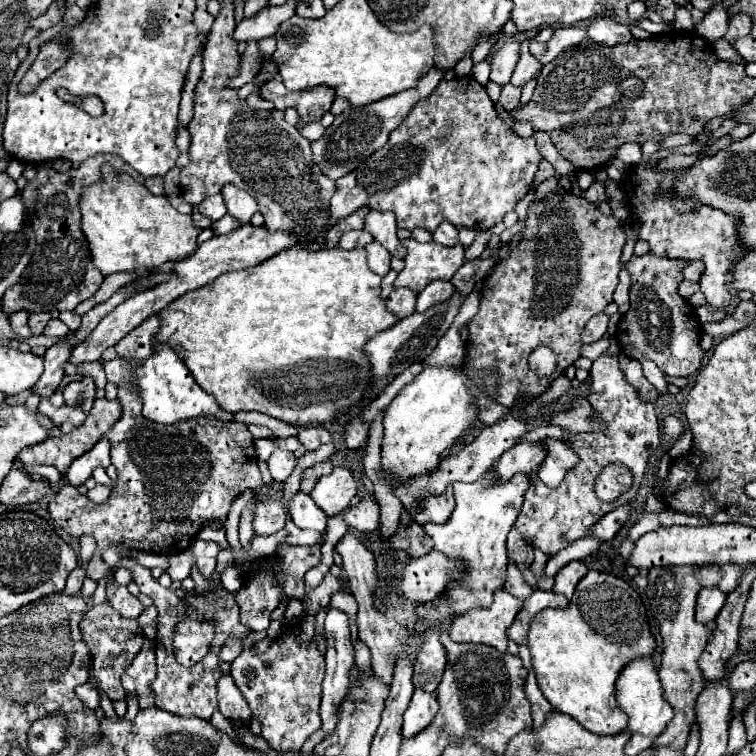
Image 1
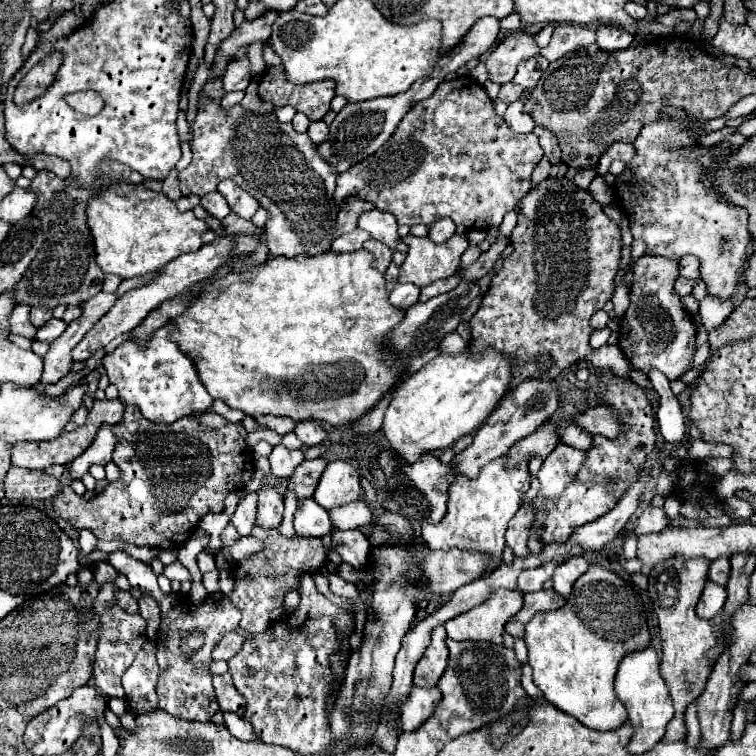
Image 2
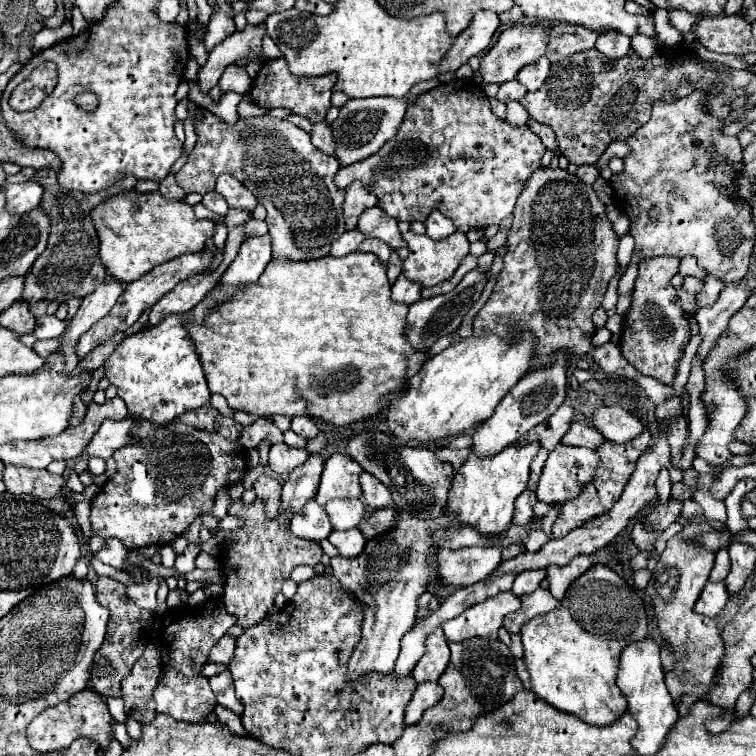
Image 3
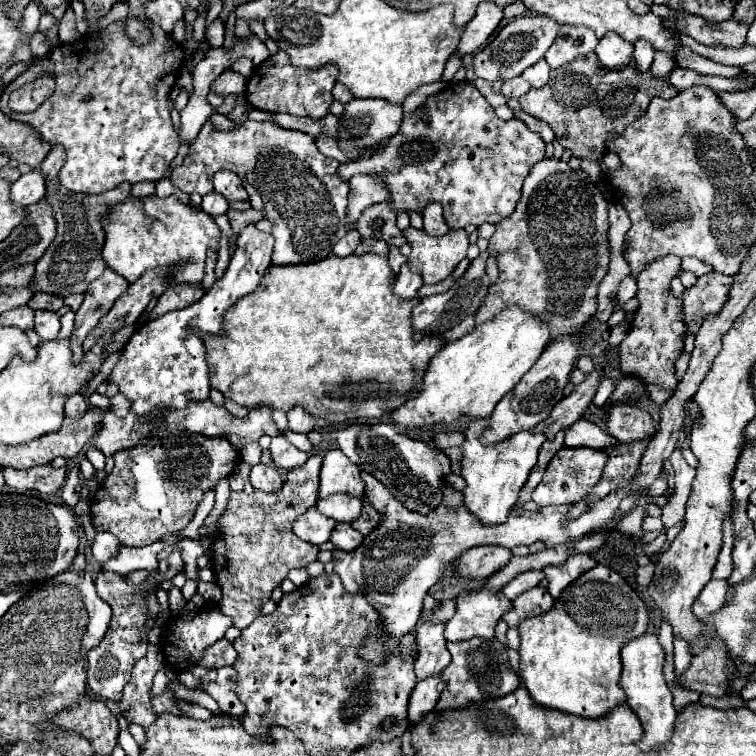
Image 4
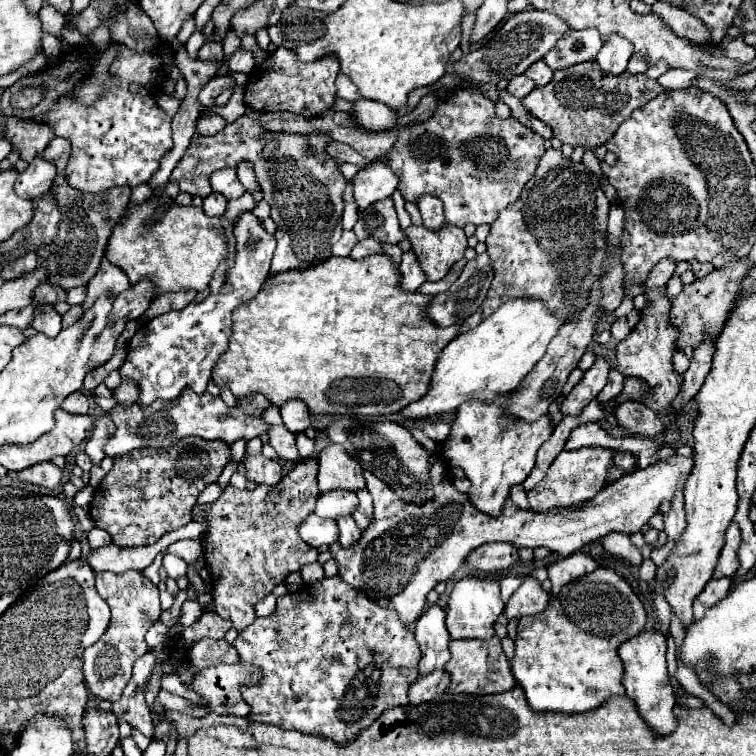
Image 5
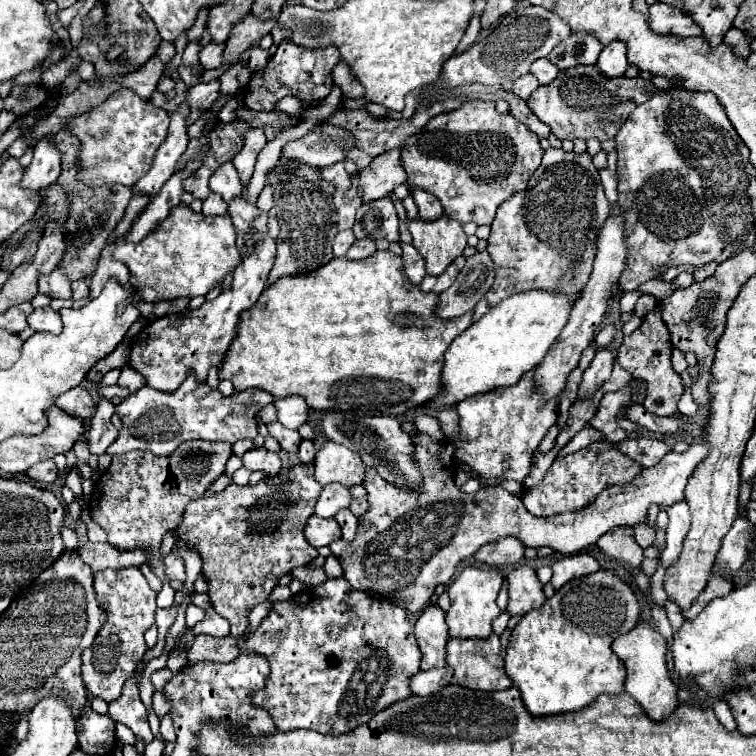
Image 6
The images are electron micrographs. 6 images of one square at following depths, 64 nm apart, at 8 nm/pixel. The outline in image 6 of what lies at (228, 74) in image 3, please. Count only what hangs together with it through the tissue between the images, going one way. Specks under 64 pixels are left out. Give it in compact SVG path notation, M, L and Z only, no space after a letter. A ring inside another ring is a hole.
M212 80L208 84L196 84L196 86L188 88L188 94L182 102L190 108L188 124L198 120L212 106L212 100L218 98L218 92L220 92L220 82L218 80Z

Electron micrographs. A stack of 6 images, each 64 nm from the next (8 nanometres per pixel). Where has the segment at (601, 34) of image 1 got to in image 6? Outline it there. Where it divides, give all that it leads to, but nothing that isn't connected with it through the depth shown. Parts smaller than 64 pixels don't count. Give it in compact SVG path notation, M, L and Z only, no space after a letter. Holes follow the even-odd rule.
M612 42L612 44L604 46L596 66L600 68L600 72L604 76L612 76L612 78L622 76L626 72L626 68L628 68L628 62L626 62L626 44L624 42Z

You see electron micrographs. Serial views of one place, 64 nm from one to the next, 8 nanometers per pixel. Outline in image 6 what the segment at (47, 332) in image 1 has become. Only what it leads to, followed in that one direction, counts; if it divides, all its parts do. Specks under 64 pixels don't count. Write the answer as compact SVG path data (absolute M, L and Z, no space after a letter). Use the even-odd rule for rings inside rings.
M36 308L28 316L28 326L34 332L52 332L52 334L62 332L62 320L60 320L58 312L54 312L52 308Z

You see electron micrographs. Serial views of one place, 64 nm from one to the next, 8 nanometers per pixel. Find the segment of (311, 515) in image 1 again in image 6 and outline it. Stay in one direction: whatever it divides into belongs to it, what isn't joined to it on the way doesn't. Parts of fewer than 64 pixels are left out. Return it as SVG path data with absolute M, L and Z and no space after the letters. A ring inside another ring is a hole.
M316 514L310 516L304 528L304 536L314 548L328 546L332 540L342 538L342 534L338 532L338 522L334 518L320 518Z

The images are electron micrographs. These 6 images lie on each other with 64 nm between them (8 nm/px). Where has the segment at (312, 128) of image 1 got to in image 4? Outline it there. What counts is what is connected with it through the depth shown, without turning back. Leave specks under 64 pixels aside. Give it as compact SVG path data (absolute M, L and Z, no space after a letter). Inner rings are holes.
M318 136L316 138L316 144L318 144L318 150L324 154L324 156L330 156L330 158L336 158L340 162L348 162L348 160L354 160L354 158L348 158L342 148L338 146L338 140L334 138L328 138L328 136Z

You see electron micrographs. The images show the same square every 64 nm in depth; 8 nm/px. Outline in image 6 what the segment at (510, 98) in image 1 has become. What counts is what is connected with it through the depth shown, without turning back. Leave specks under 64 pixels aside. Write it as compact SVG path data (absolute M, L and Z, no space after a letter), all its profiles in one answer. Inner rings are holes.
M528 74L526 78L520 78L520 80L516 80L516 82L514 82L512 92L514 92L516 96L520 96L522 100L528 100L528 98L530 98L530 94L532 94L538 86L540 86L540 84L538 84L538 80L534 80L534 76L532 76L532 74Z

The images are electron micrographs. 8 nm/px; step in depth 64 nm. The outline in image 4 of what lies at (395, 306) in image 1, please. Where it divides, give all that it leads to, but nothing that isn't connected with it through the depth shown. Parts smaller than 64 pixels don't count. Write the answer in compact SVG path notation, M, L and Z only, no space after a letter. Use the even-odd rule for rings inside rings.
M402 264L400 274L396 276L396 284L394 284L394 292L400 298L416 298L418 288L424 284L424 280L420 276L416 276L416 272L410 270L410 264Z

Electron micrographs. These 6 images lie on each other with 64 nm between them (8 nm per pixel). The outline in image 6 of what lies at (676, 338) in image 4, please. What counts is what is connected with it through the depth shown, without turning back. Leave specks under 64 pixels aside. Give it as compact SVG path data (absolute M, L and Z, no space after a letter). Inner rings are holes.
M652 310L644 316L642 326L624 338L622 346L618 348L618 364L626 368L634 378L646 380L646 400L644 408L656 416L674 416L678 412L678 402L684 394L684 384L680 374L672 368L670 362L670 332L660 318L660 310Z

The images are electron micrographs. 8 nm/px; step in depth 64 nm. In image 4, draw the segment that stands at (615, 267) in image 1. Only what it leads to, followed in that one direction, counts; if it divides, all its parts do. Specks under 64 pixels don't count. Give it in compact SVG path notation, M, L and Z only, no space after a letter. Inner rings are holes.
M542 158L534 164L532 172L524 180L522 198L516 204L516 210L496 224L496 232L488 240L488 248L494 248L498 262L498 282L490 286L488 296L484 298L480 310L476 312L476 324L492 320L502 308L510 304L520 304L528 312L538 314L548 322L552 338L572 332L588 334L588 322L596 312L596 294L598 284L602 282L608 270L608 202L600 188L588 178L584 170L572 170L568 162L556 158ZM652 383L646 384L646 389L649 393L649 398L659 406L663 406L665 402L672 397L674 391L664 390Z

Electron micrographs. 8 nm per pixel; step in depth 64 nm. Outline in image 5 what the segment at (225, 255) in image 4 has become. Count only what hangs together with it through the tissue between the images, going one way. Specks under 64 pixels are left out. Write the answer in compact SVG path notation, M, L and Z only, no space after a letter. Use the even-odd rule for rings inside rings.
M221 262L220 266L218 266L218 270L214 273L213 279L209 284L211 294L217 294L224 285L226 278L225 273L229 267L227 265L228 262Z

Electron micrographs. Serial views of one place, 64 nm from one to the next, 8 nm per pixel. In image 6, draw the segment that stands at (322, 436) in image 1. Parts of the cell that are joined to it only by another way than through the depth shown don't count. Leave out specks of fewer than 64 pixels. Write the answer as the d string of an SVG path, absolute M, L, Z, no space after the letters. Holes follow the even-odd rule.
M286 396L282 400L274 400L278 410L278 420L292 430L298 430L308 420L308 404L300 396Z

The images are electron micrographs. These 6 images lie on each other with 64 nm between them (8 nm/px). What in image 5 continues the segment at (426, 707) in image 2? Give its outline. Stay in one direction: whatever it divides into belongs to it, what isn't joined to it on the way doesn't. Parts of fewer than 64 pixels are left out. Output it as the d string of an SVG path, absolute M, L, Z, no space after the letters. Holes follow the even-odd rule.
M434 670L426 676L418 676L414 684L408 690L410 704L420 704L420 702L430 702L438 698L450 684L450 676L446 670Z

